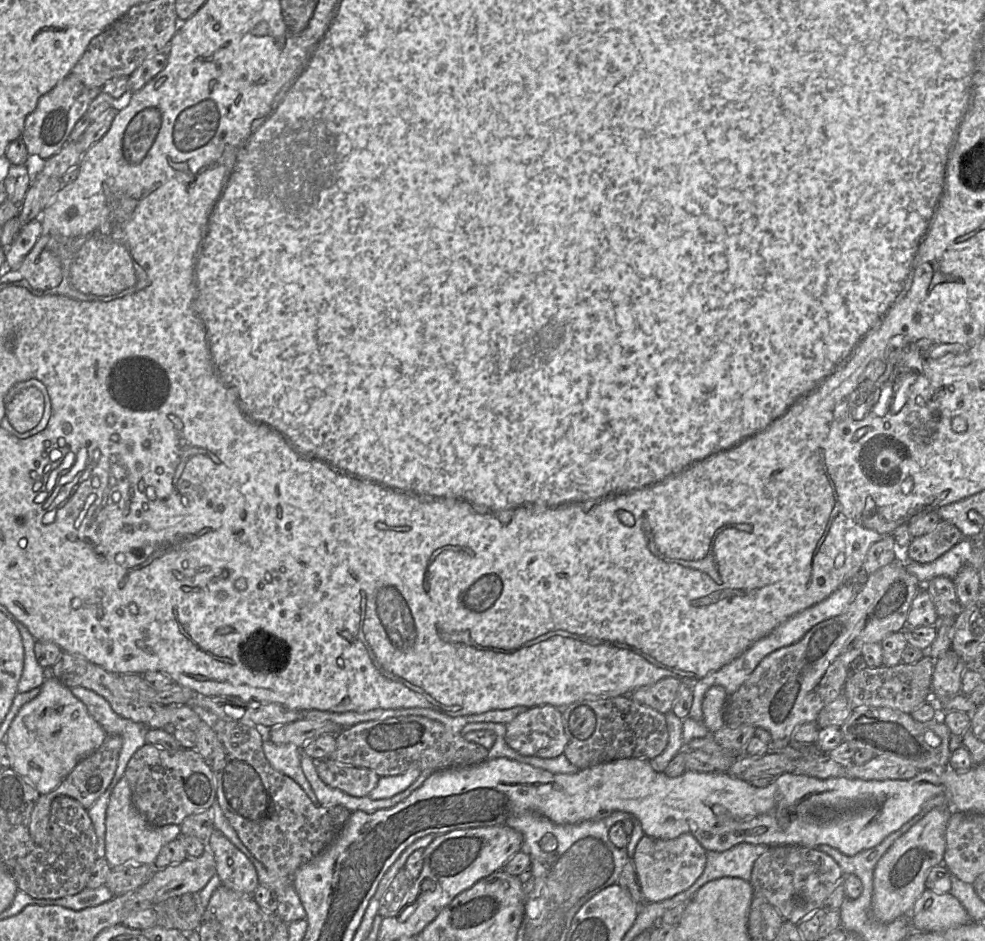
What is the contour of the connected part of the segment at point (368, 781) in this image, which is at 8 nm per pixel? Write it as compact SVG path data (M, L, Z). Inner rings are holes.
M329 758L316 763L317 773L329 787L354 797L365 797L376 787L380 777L369 768L336 762Z

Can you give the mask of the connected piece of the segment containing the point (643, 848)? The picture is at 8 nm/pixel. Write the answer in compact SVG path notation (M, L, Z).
M689 833L670 840L655 839L644 835L630 860L635 867L645 902L660 902L688 889L703 873L707 852Z

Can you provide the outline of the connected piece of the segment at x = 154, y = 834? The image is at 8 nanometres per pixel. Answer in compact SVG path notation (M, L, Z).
M124 775L111 792L105 825L105 858L110 868L124 864L154 865L162 847L177 839L181 833L179 825L153 826L141 816L133 803L130 785Z

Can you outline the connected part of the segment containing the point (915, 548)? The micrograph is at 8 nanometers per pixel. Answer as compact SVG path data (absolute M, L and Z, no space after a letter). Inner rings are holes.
M940 520L929 533L913 538L907 552L907 560L930 563L941 557L962 540L961 531L952 523Z

